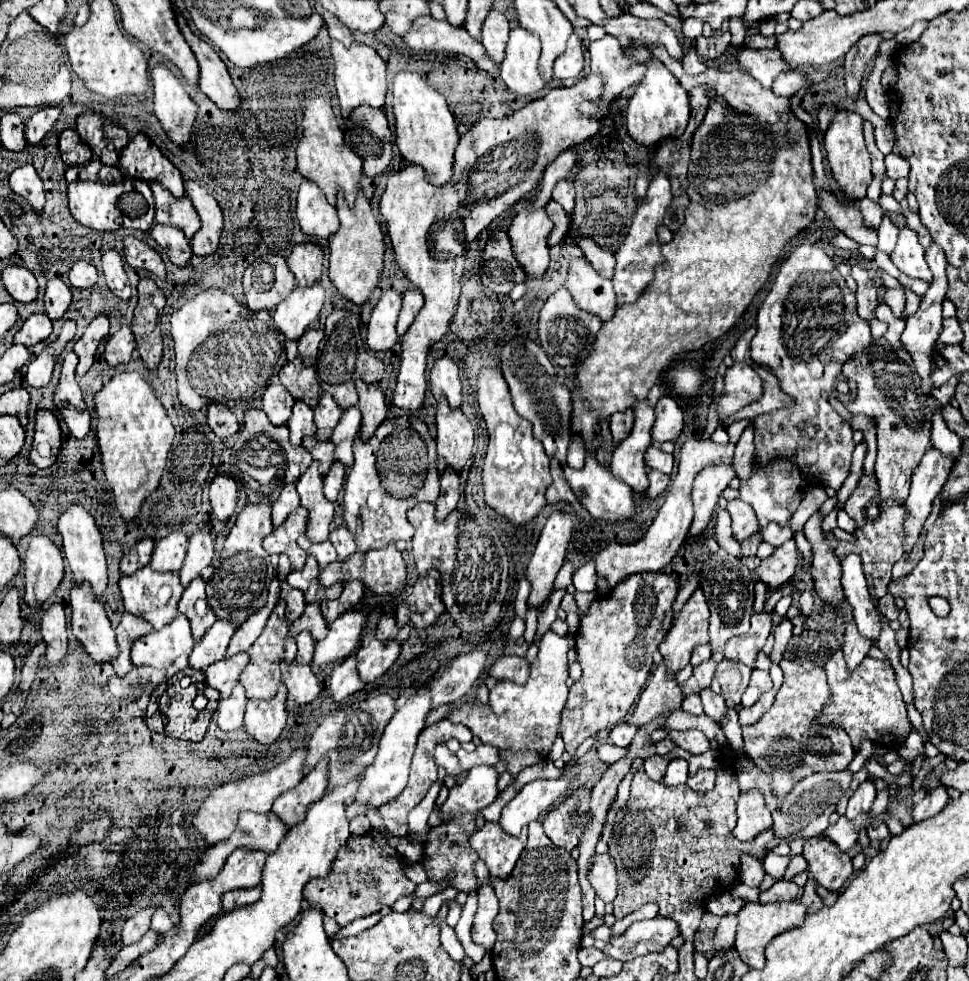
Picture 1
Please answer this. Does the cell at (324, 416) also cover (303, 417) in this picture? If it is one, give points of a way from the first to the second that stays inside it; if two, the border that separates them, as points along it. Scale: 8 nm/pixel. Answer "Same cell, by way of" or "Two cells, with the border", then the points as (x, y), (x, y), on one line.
Two cells, with the border (314, 409), (314, 421), (316, 426), (315, 437)

